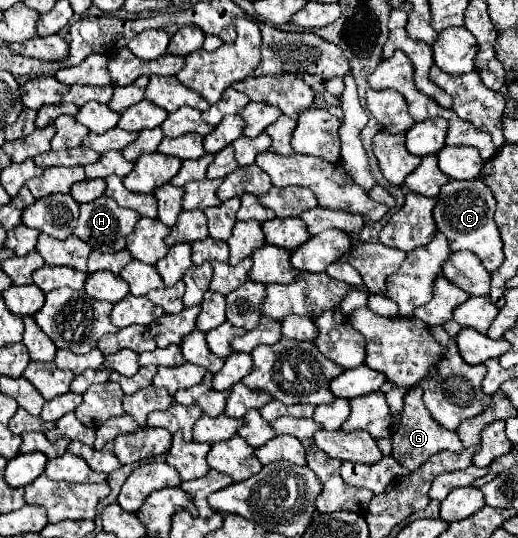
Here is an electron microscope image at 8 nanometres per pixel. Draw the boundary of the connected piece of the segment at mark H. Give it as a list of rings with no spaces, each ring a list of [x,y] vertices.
[[[106,195],[80,205],[80,219],[74,235],[102,253],[116,253],[126,247],[126,237],[136,227],[140,215],[124,209]]]

